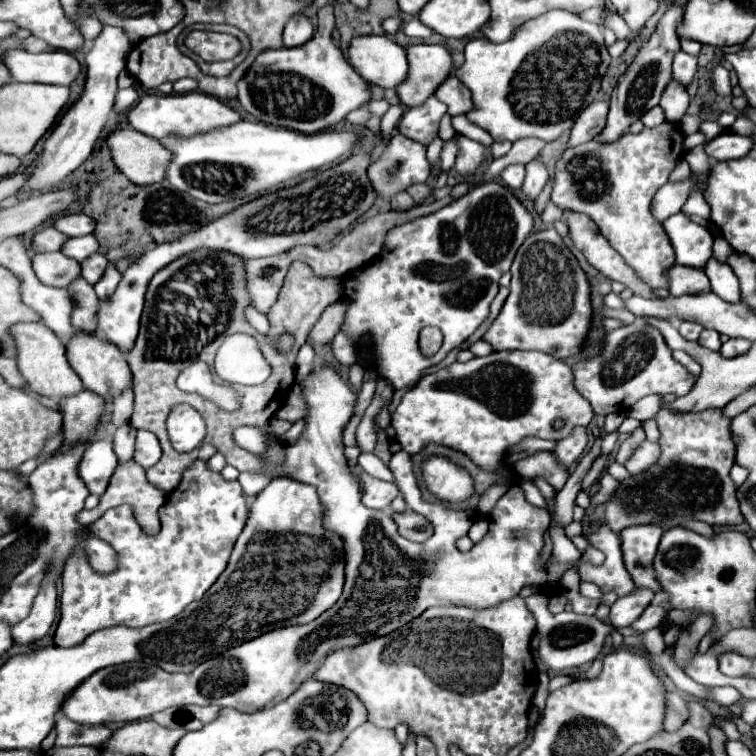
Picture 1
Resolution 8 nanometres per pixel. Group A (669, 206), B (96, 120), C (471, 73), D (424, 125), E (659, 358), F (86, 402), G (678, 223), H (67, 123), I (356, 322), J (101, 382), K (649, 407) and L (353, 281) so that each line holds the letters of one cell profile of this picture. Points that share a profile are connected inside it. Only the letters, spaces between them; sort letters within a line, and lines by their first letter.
A
B H
C
D
E
F
G
I L
J
K

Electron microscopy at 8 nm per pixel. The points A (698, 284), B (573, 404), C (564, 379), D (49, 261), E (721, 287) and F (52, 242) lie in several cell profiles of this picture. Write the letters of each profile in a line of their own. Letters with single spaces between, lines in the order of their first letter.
A
B C
D
E
F

